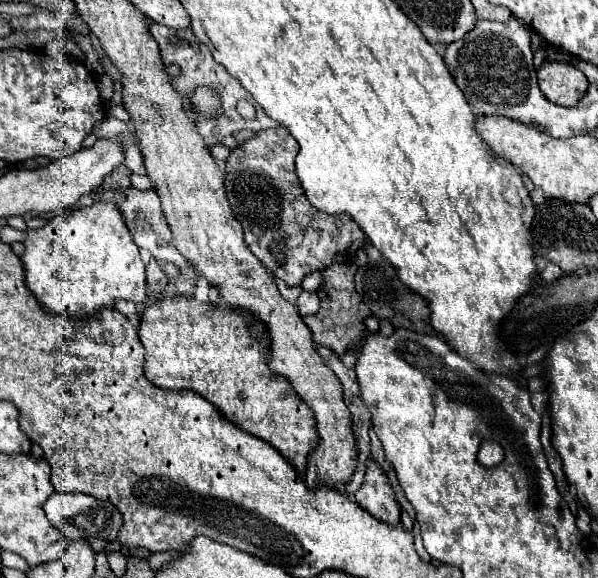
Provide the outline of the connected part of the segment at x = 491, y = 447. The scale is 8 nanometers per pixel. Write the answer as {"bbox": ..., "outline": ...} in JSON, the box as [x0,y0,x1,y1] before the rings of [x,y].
{"bbox":[476,440,504,467],"outline":[[[482,440],[480,450],[476,454],[478,462],[486,467],[493,467],[503,460],[504,450],[498,442],[490,442],[490,440]]]}

